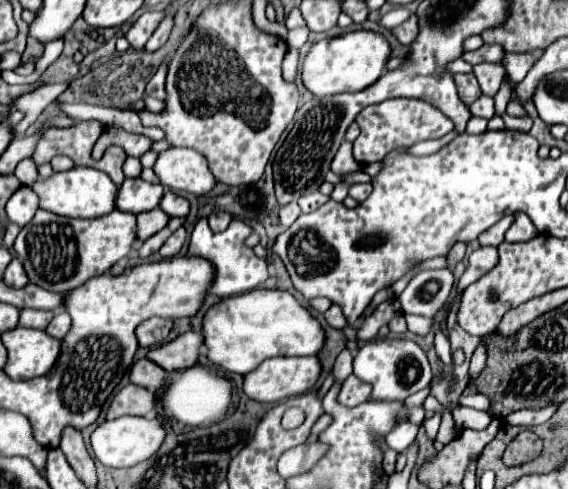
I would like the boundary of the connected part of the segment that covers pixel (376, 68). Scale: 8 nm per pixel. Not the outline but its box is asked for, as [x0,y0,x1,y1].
[302,30,390,96]

